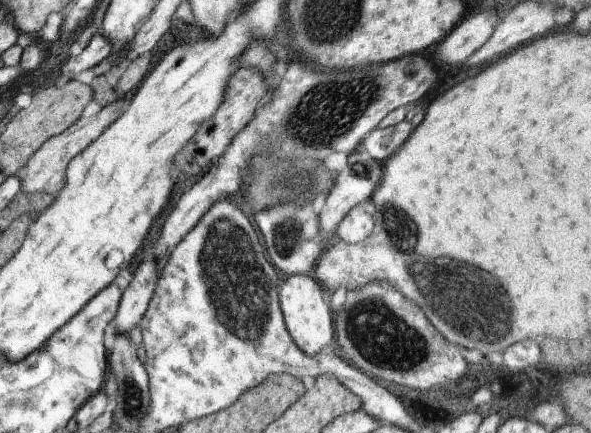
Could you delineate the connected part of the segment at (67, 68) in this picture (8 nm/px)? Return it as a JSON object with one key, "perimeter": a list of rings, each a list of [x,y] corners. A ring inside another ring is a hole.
{"perimeter":[[[97,31],[82,50],[73,52],[70,58],[61,65],[60,75],[65,80],[74,80],[79,73],[83,73],[83,71],[95,67],[99,61],[107,59],[111,51],[113,51],[111,39],[107,39],[105,35],[101,35],[101,31]]]}

